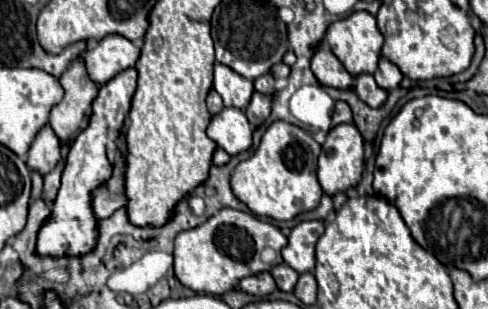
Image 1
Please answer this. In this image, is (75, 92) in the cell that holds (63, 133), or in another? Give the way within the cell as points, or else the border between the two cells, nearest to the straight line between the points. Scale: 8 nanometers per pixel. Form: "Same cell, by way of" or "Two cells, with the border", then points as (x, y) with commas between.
Same cell, by way of (69, 113)

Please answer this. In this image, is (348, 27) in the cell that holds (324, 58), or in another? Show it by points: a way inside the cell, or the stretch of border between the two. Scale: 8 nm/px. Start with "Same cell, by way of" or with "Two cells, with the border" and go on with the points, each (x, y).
Two cells, with the border (323, 42), (340, 59), (346, 71), (354, 77)

